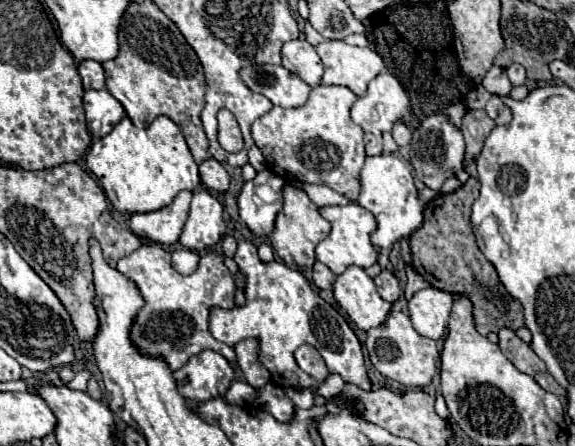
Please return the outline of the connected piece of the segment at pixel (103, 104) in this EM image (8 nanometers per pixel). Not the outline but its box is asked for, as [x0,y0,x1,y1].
[83,90,125,138]

